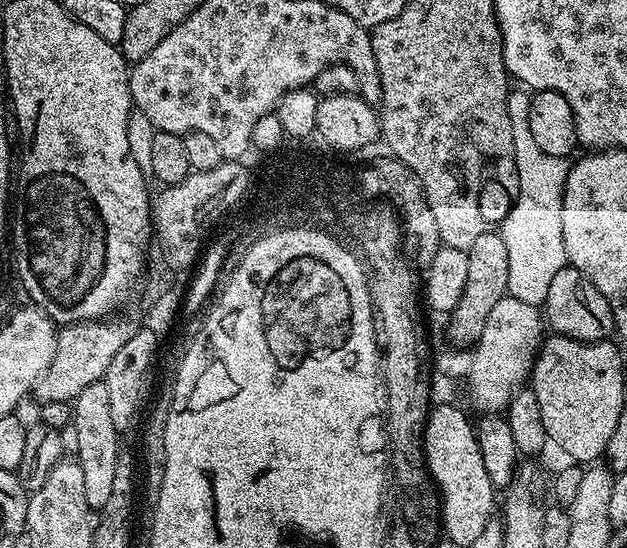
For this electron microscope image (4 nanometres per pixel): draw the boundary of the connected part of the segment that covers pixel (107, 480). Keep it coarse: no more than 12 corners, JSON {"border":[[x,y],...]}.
{"border":[[89,384],[73,403],[74,457],[85,500],[113,493],[121,431],[109,388]]}

